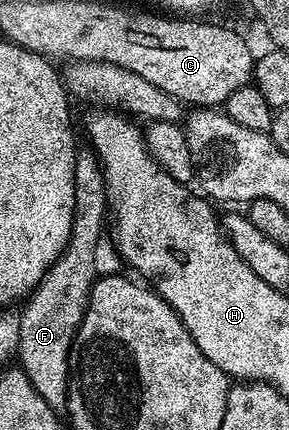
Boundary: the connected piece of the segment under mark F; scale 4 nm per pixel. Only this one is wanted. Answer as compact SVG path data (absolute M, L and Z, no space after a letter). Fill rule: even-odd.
M85 148L75 160L75 208L69 243L37 289L29 295L24 303L25 311L19 314L21 323L16 357L21 358L20 369L24 370L35 392L39 392L49 407L58 412L66 409L69 400L69 355L89 303L89 293L99 277L94 255L95 246L103 236L101 225L104 222L106 225L105 177L96 154Z

